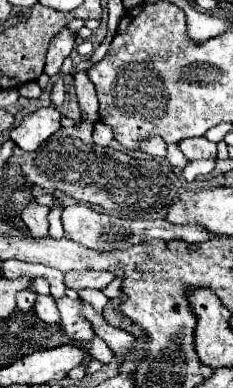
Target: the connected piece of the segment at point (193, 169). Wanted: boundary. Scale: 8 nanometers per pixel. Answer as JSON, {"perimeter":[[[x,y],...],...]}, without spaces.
{"perimeter":[[[198,159],[198,161],[190,161],[188,167],[184,169],[184,179],[186,181],[194,181],[200,175],[208,175],[214,169],[216,161],[214,159]]]}

